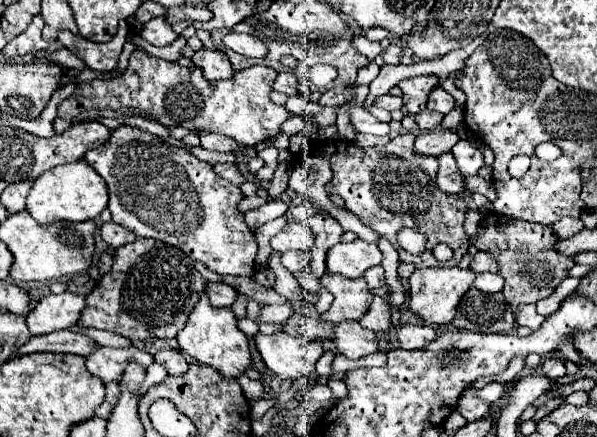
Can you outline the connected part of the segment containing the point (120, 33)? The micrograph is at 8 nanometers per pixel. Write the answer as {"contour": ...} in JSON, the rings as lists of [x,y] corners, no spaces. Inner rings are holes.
{"contour":[[[121,20],[119,30],[111,38],[111,42],[97,44],[97,42],[85,40],[83,36],[73,36],[71,32],[59,32],[59,42],[67,50],[71,50],[77,58],[81,58],[85,62],[85,66],[89,66],[91,70],[111,72],[117,68],[117,60],[119,60],[119,54],[127,40],[127,34],[129,34],[129,26],[125,20]]]}

